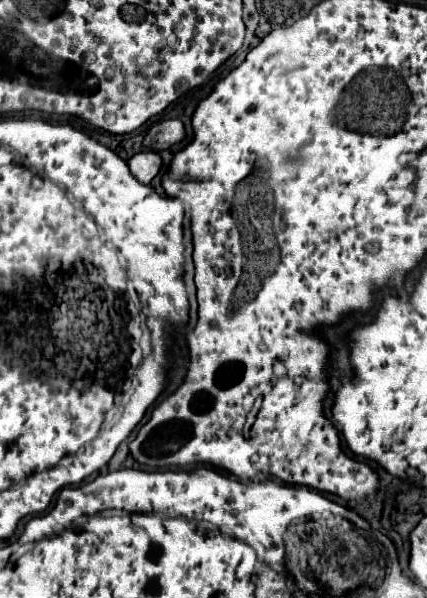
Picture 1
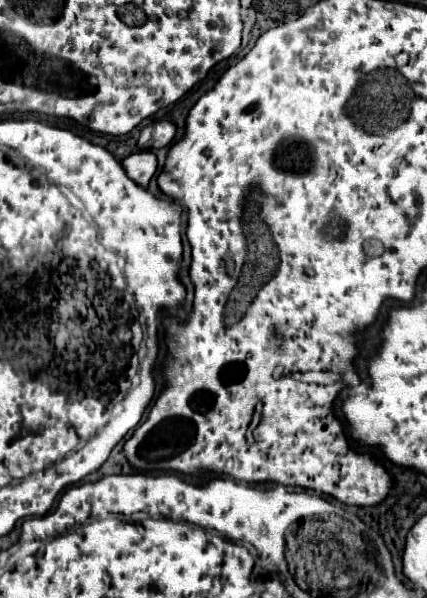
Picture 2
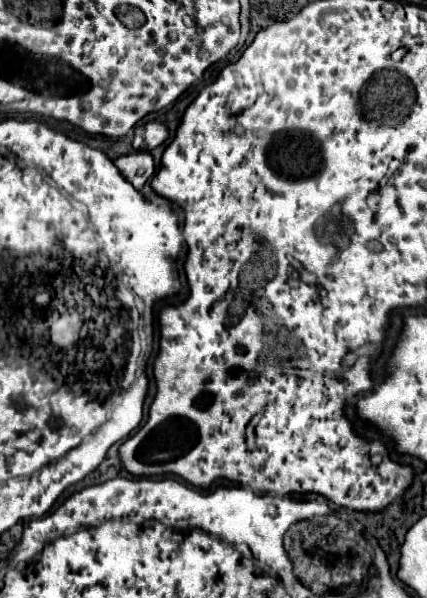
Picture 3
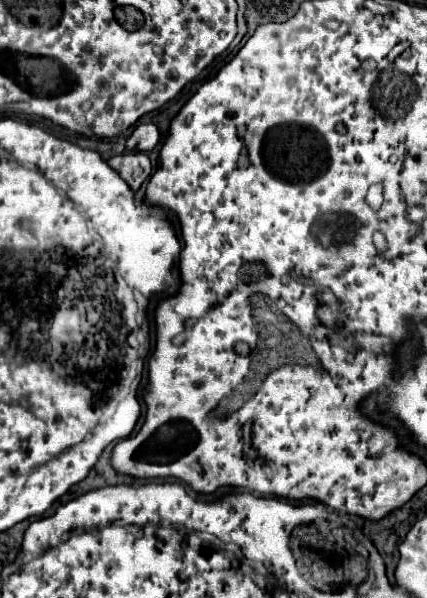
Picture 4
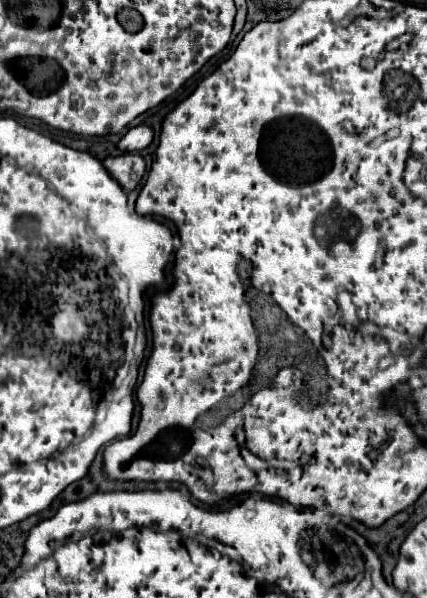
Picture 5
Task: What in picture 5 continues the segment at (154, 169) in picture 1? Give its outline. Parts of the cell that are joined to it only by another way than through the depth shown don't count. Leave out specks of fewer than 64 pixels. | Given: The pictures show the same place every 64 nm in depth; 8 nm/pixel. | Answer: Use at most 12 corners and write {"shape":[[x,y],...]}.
{"shape":[[140,154],[106,158],[102,164],[134,190],[148,170]]}

